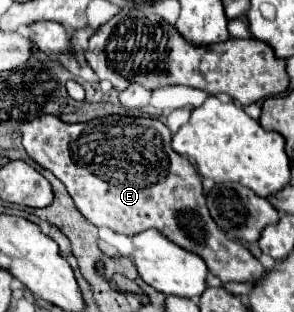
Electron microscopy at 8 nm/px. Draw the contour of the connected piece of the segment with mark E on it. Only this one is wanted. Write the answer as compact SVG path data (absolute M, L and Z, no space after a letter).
M43 114L43 116L37 116L37 118L31 120L31 122L21 124L21 134L23 134L23 148L27 150L27 154L29 154L37 164L41 164L43 168L51 170L51 172L65 184L65 188L67 188L67 192L71 194L71 198L73 198L77 210L79 210L93 226L97 226L97 228L109 228L109 230L119 232L119 234L125 234L125 236L135 236L135 234L139 234L139 232L143 232L143 230L155 228L155 230L159 230L161 234L165 234L171 242L175 242L177 246L181 246L181 248L185 248L185 250L189 250L189 252L199 254L199 256L205 260L205 264L209 266L209 272L215 274L217 278L221 278L223 284L227 284L227 282L257 282L257 280L261 280L261 278L267 274L267 268L261 266L261 262L259 262L247 248L235 244L233 240L229 240L229 258L227 258L227 236L225 236L223 230L219 230L219 226L213 222L213 218L211 218L211 214L209 214L209 210L207 210L205 196L203 196L203 190L201 190L201 176L197 174L195 166L193 166L187 158L183 158L181 154L175 154L175 152L173 152L173 148L171 148L171 132L169 132L169 128L167 128L161 120L155 120L155 118L127 118L127 120L125 120L125 118L109 116L109 118L95 118L95 120L89 120L89 122L83 122L83 124L67 124L67 122L63 122L61 118L57 118L57 116L53 116L53 114Z

